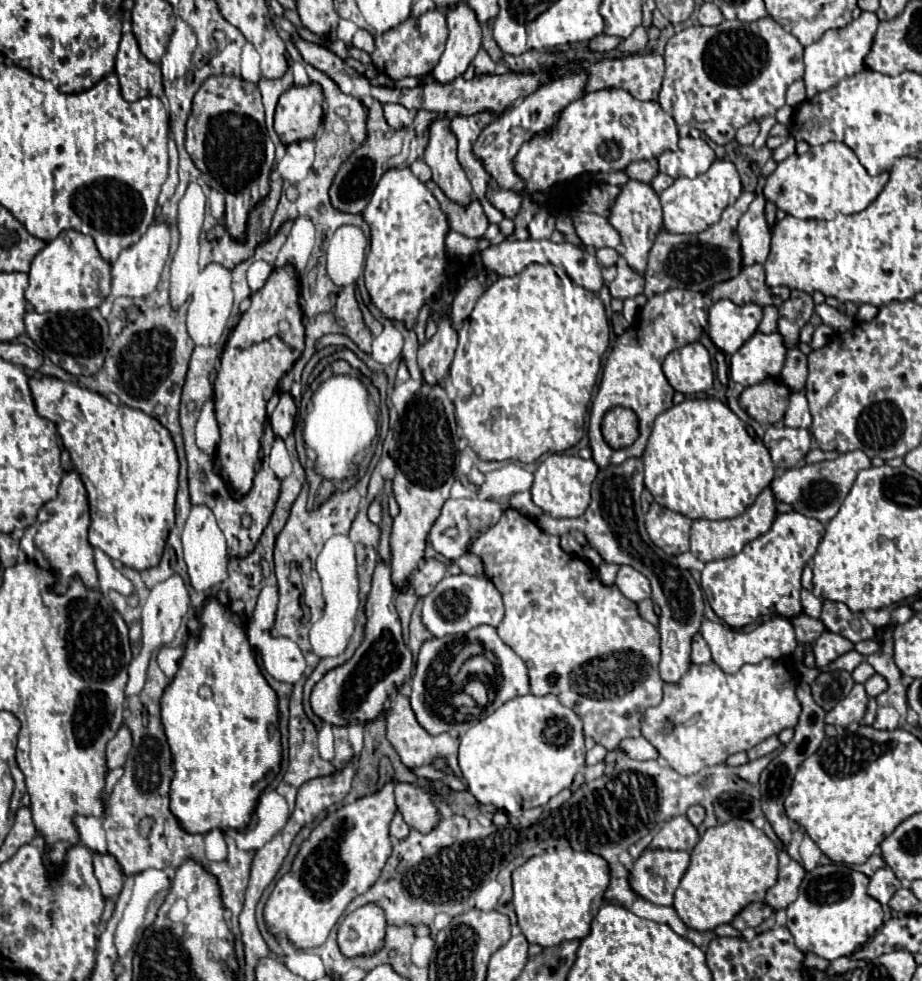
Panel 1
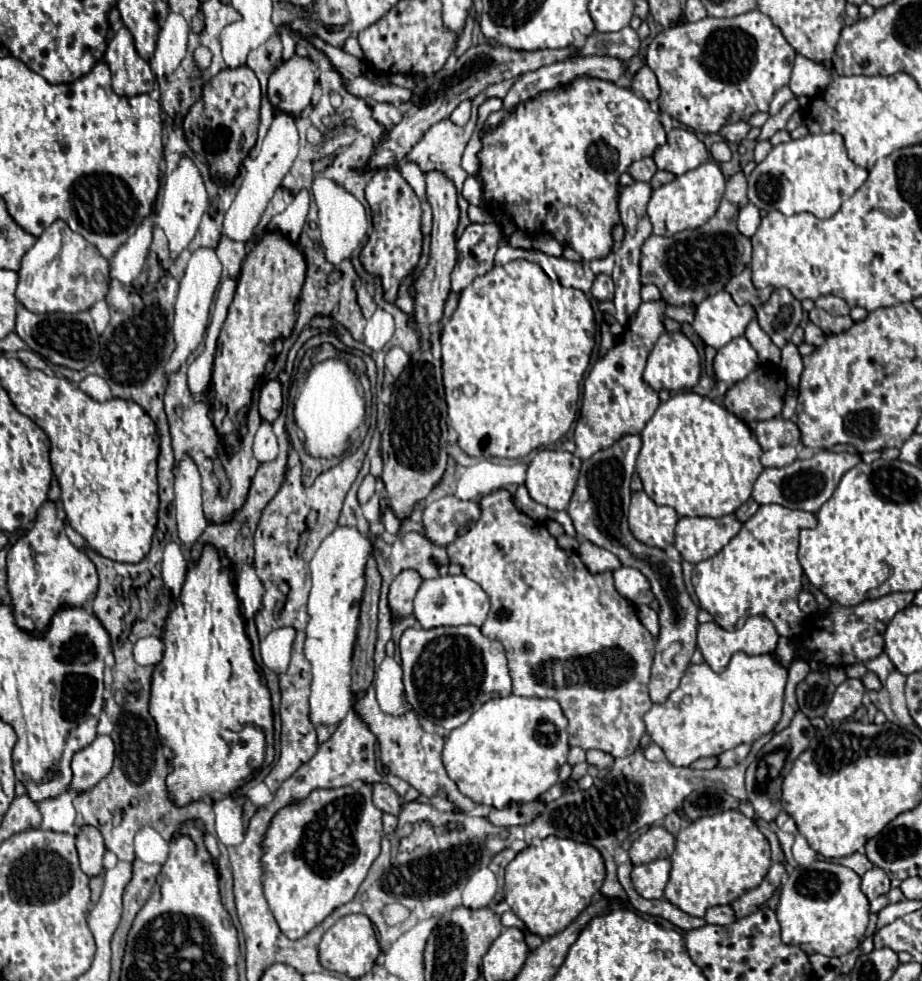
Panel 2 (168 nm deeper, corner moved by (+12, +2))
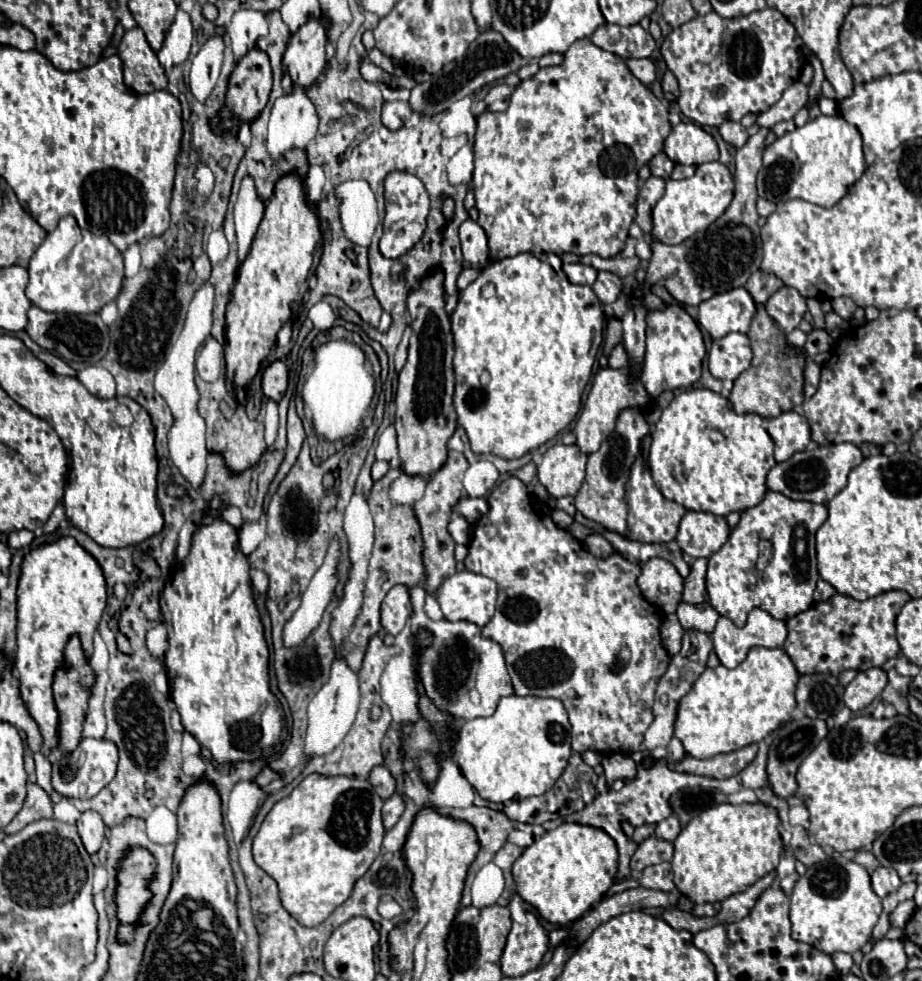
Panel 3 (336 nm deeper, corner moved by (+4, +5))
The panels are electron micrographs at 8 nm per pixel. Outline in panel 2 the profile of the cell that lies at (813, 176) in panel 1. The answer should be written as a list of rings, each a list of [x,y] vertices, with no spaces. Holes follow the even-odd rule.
[[[836,132],[806,134],[804,138],[774,146],[768,156],[748,176],[748,200],[760,210],[780,210],[786,216],[810,212],[816,218],[830,218],[840,204],[848,200],[868,178],[868,172],[856,166],[844,148],[844,138]]]

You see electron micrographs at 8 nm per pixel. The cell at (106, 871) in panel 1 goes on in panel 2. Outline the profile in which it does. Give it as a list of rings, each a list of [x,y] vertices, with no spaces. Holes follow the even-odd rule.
[[[82,826],[76,834],[76,848],[80,856],[80,868],[88,876],[100,876],[102,870],[102,856],[104,856],[104,840],[98,828],[92,826]]]

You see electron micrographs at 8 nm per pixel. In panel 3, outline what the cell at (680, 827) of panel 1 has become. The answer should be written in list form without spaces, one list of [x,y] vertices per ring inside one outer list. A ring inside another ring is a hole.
[[[652,835],[638,845],[638,849],[636,849],[636,853],[630,861],[630,867],[636,869],[636,871],[642,871],[648,865],[656,865],[656,863],[662,863],[662,861],[672,861],[672,853],[674,853],[672,841],[658,839],[658,837]]]

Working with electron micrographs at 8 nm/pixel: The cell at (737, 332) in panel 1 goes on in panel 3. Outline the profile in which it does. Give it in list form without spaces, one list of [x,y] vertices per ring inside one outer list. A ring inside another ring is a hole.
[[[744,287],[720,293],[698,305],[698,323],[714,339],[722,339],[732,331],[748,333],[754,315],[756,303]]]

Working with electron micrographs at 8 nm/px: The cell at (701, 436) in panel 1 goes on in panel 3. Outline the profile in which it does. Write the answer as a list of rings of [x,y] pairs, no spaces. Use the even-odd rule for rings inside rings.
[[[686,389],[672,399],[662,411],[660,421],[654,425],[648,461],[652,479],[666,499],[684,505],[688,511],[706,511],[726,517],[732,511],[752,509],[764,499],[766,473],[776,465],[772,451],[774,441],[760,415],[734,413],[730,401],[710,389]]]

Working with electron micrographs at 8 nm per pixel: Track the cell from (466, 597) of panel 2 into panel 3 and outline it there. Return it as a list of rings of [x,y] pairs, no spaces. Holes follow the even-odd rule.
[[[470,571],[454,573],[434,591],[434,599],[448,621],[464,619],[484,627],[494,615],[496,583]]]

